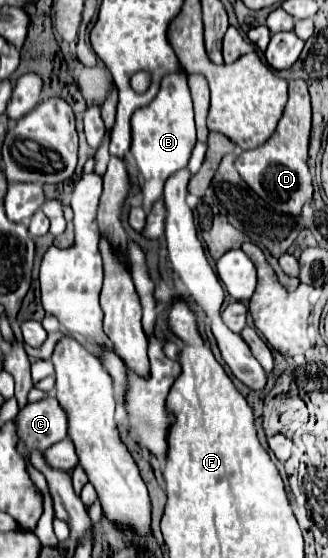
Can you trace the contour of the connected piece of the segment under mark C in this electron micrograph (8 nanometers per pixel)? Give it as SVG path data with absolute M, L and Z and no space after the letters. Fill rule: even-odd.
M48 397L28 403L16 417L16 429L20 435L18 451L26 459L30 447L48 449L68 437L68 415L54 397Z

